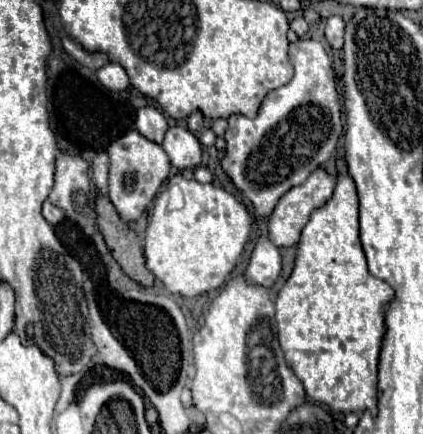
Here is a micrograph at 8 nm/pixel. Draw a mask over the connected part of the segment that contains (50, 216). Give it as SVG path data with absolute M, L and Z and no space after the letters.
M44 201L42 215L44 215L44 219L46 219L50 225L58 225L58 223L64 219L64 213L62 213L58 207L54 207L50 201Z

